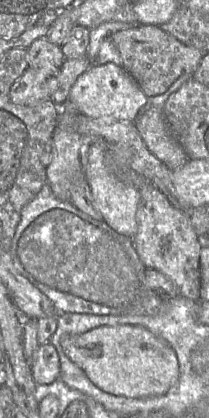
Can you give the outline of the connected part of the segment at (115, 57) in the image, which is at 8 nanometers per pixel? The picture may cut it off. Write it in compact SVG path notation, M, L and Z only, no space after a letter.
M108 21L90 29L87 58L91 64L103 65L106 63L114 63L121 66L122 59L118 49L110 39L110 35L119 30L131 28L133 25L137 24Z

